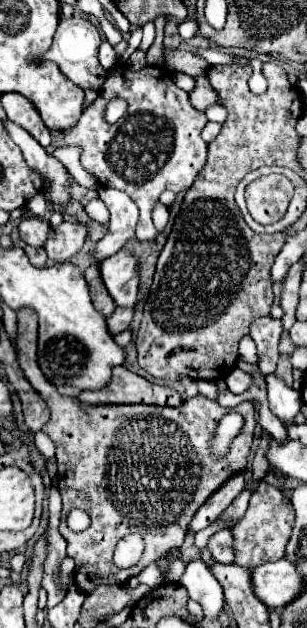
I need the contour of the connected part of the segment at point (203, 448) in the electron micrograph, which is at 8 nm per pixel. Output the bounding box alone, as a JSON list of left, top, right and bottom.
[17,309,255,593]

